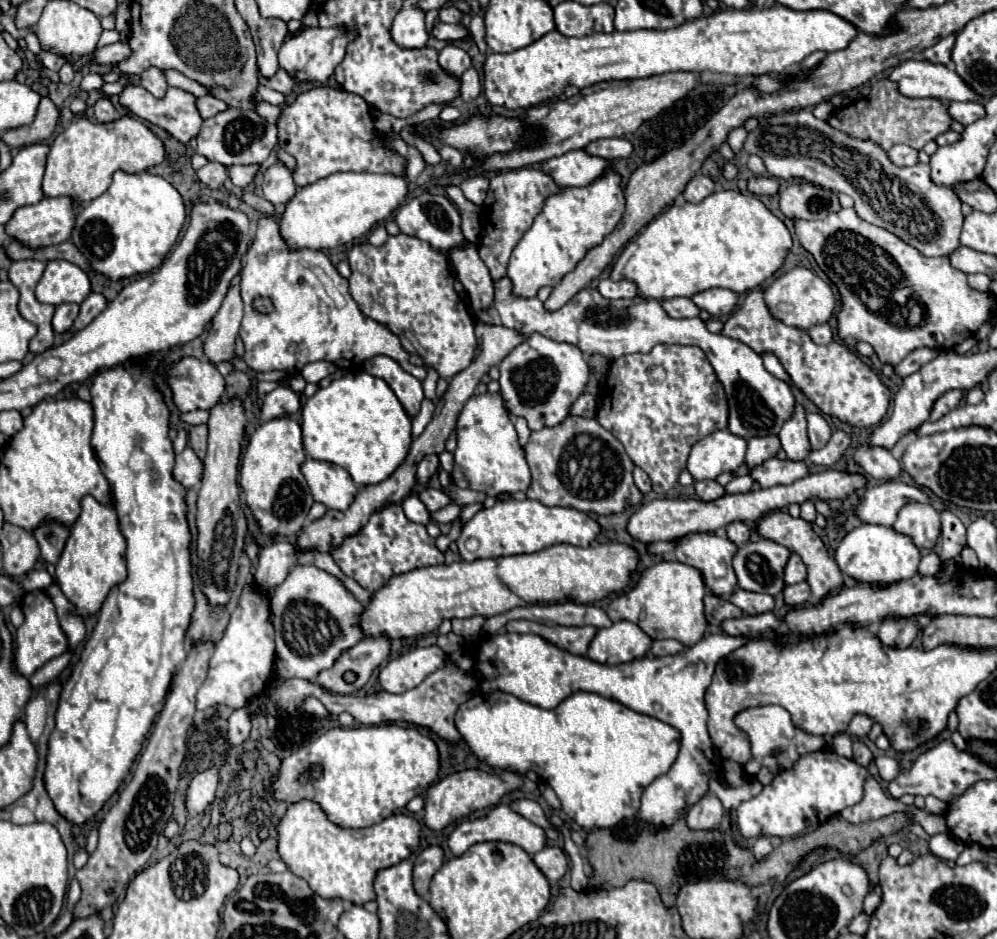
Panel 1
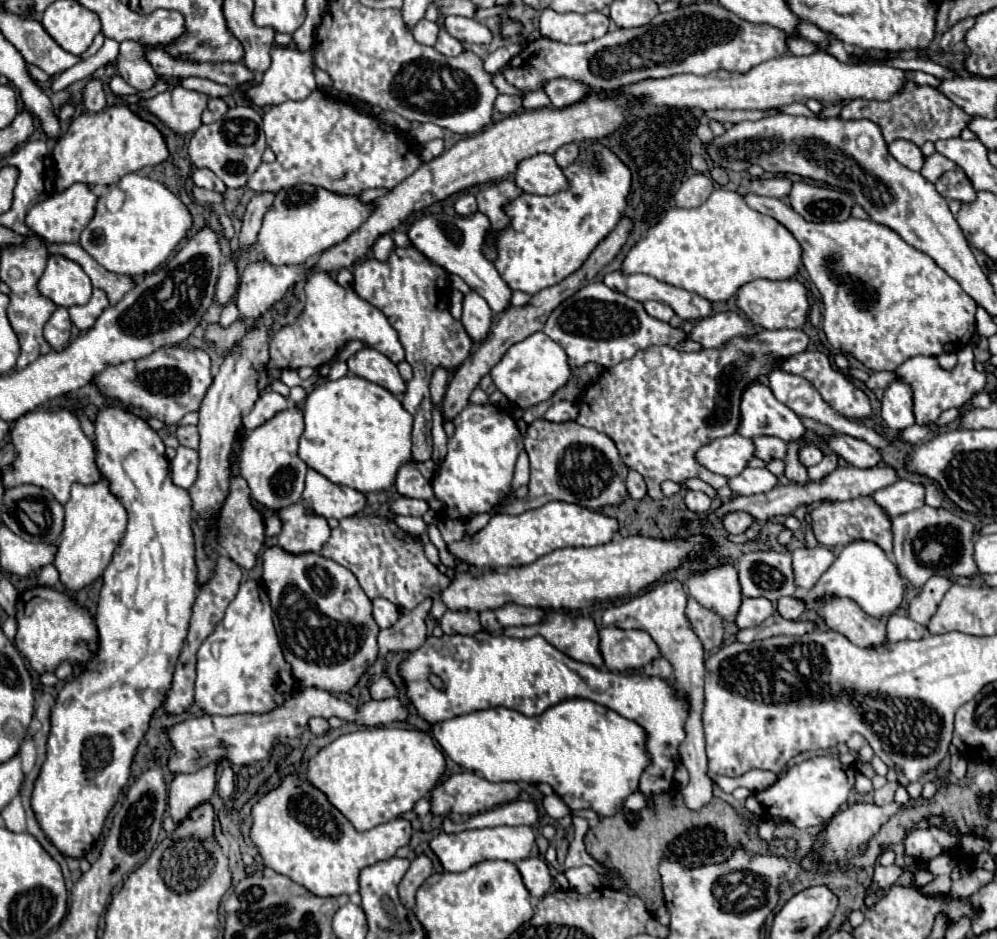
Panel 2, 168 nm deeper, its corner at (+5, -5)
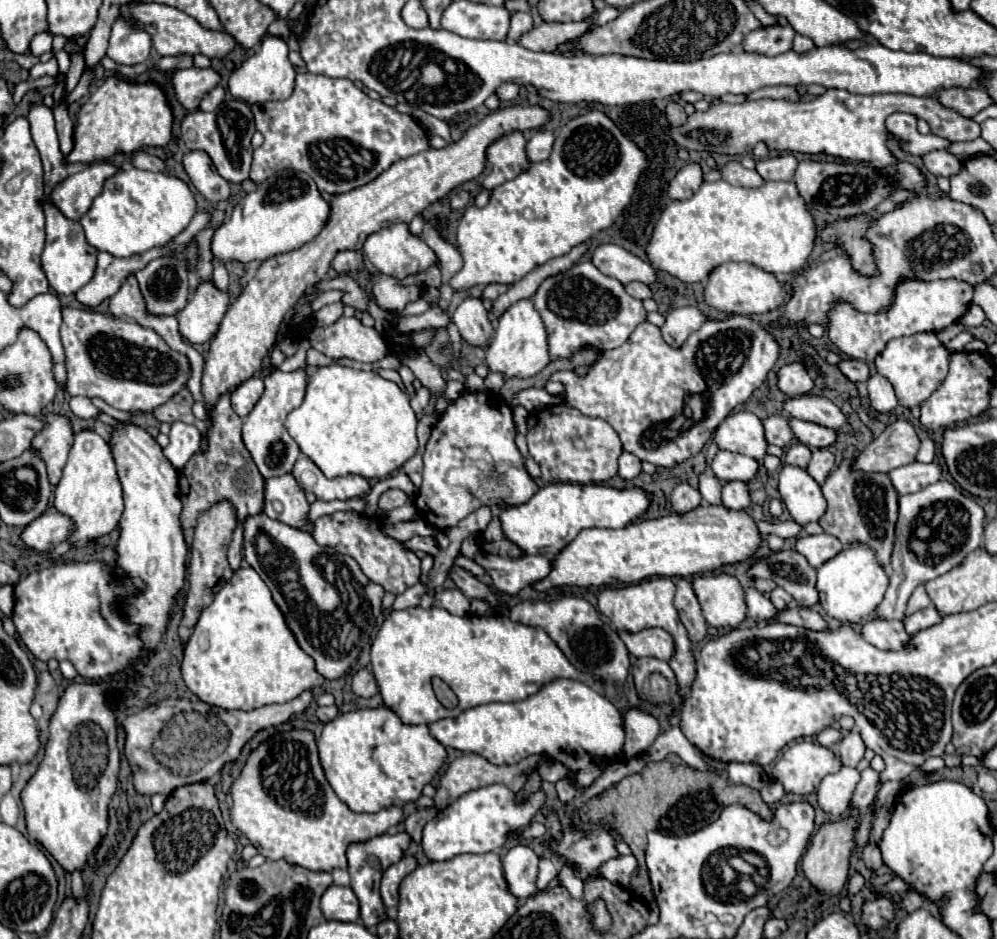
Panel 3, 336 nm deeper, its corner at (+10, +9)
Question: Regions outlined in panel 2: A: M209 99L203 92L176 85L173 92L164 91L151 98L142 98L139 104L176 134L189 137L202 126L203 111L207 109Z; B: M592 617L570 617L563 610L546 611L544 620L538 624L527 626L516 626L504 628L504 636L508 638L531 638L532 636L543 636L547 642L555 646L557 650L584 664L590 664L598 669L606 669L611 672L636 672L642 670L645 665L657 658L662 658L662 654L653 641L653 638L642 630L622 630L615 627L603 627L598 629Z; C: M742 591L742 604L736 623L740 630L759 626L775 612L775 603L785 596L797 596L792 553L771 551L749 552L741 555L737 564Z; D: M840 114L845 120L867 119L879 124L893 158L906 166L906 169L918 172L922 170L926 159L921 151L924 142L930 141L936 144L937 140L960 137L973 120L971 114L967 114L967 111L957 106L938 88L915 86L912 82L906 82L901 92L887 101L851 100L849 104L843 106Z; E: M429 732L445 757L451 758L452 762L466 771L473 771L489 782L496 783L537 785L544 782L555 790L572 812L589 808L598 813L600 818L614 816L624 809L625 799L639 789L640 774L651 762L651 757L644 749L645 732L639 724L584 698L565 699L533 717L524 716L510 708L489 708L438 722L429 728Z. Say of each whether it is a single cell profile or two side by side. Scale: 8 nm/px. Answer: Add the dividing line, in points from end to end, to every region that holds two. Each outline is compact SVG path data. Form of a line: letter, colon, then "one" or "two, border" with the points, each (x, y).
A: one
B: two, border (598, 629), (600, 654), (606, 668)
C: two, border (742, 597), (766, 597), (774, 604)
D: two, border (888, 145), (893, 139), (901, 138), (913, 141), (920, 147)
E: one

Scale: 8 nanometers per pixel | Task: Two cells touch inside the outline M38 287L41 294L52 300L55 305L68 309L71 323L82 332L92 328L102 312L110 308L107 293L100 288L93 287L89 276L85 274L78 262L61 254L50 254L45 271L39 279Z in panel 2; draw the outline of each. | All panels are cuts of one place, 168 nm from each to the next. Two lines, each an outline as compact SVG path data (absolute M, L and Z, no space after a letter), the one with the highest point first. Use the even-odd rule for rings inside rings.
M50 254L38 287L43 296L65 309L87 304L94 289L79 263L61 254Z
M94 288L89 302L87 304L70 306L68 314L71 323L84 332L92 328L96 320L107 308L110 308L107 293L100 288Z

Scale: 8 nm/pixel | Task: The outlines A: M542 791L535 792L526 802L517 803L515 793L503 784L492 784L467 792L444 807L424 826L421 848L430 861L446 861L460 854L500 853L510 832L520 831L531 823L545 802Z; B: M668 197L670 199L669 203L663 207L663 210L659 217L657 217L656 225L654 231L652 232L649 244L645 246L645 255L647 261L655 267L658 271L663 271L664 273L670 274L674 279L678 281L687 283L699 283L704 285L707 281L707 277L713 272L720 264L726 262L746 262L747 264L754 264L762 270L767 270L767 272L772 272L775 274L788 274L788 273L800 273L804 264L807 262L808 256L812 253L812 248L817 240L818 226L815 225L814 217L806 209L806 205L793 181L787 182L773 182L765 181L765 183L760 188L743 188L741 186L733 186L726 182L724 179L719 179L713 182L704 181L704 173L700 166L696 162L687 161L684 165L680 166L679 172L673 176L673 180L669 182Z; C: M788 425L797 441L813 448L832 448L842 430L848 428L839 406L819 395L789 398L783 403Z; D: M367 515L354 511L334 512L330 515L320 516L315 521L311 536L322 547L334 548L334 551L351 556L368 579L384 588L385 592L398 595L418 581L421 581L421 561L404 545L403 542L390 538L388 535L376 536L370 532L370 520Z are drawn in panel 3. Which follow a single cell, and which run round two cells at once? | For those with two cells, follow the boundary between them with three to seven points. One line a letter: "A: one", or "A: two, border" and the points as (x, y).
A: one
B: two, border (705, 181), (689, 197), (670, 200)
C: two, border (787, 416), (793, 416), (803, 421), (812, 421), (839, 433)
D: one

